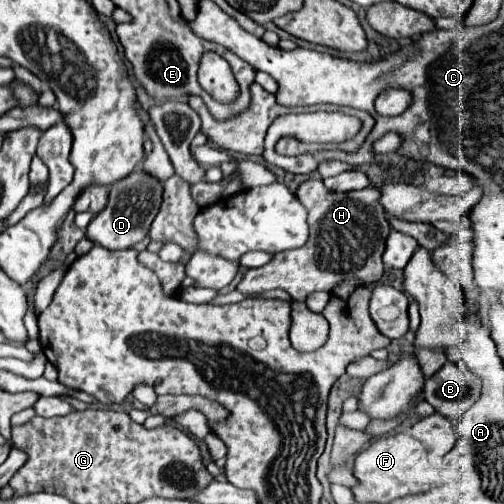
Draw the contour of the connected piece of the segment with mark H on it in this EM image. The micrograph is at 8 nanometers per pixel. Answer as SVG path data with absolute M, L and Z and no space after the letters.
M306 180L296 188L296 198L308 212L310 236L304 246L278 252L262 268L246 272L238 290L244 294L258 294L266 290L286 290L294 300L306 300L316 290L332 292L342 280L358 280L362 284L376 284L384 272L384 242L390 232L388 216L378 204L378 190L364 188L354 192L328 192L322 180Z

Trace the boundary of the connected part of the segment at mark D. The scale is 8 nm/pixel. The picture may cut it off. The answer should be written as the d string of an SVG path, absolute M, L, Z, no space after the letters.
M138 168L134 174L130 174L128 178L120 180L120 182L116 182L110 188L108 204L88 224L86 238L90 242L102 246L102 248L108 248L108 250L134 248L142 238L146 238L146 234L150 230L150 222L158 214L160 202L162 202L162 184L158 180L154 180L152 176L144 174L142 168Z

